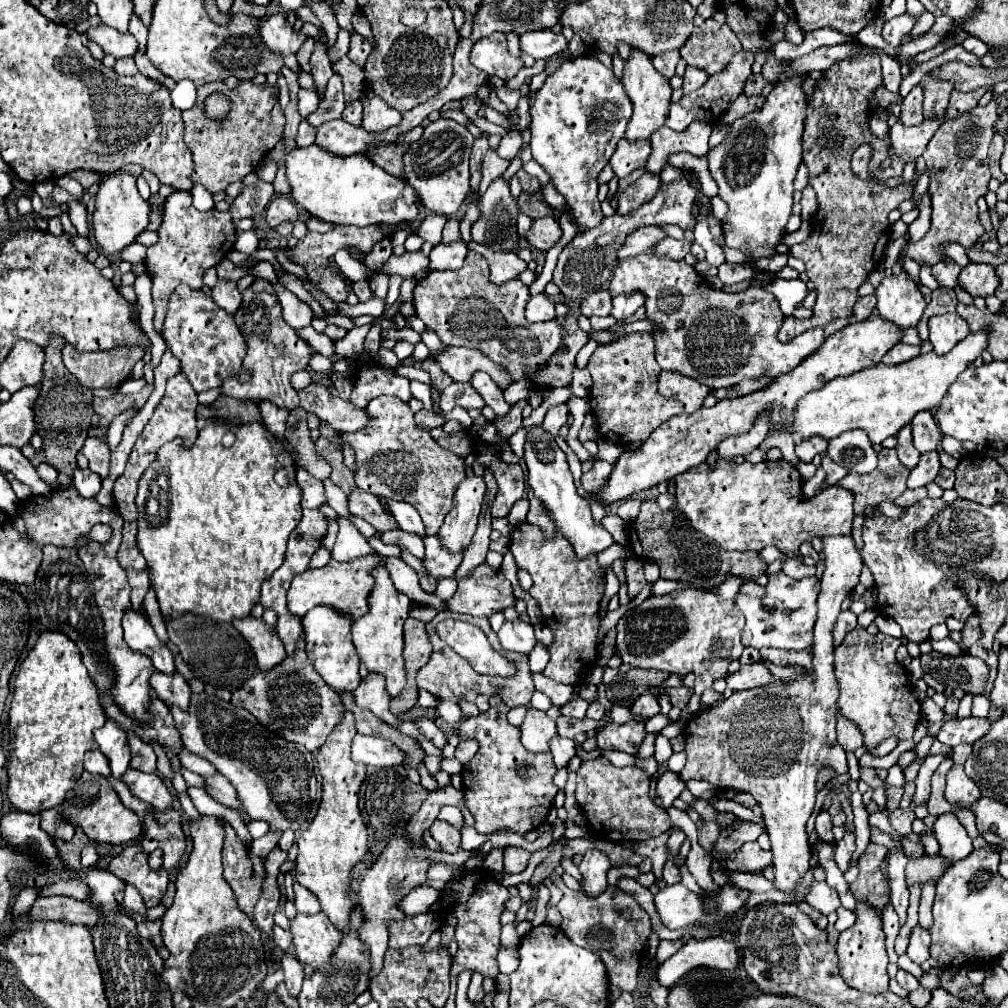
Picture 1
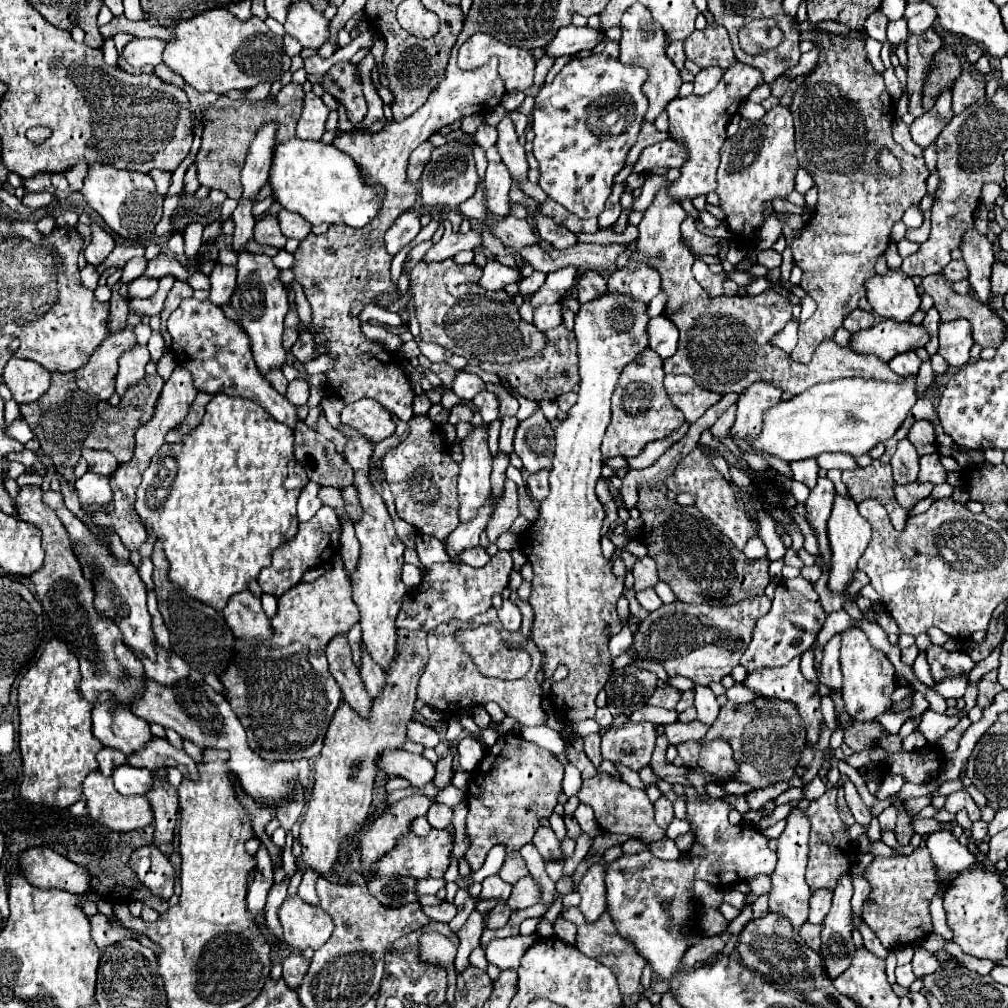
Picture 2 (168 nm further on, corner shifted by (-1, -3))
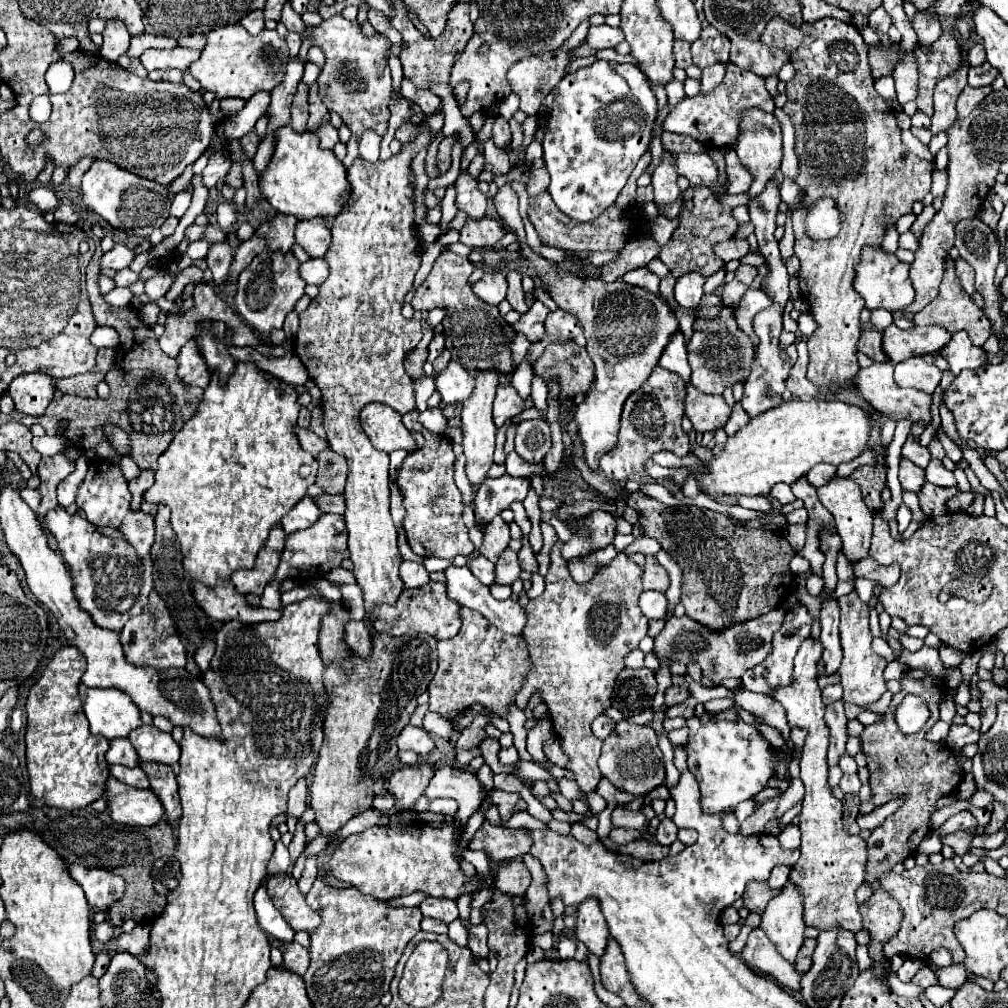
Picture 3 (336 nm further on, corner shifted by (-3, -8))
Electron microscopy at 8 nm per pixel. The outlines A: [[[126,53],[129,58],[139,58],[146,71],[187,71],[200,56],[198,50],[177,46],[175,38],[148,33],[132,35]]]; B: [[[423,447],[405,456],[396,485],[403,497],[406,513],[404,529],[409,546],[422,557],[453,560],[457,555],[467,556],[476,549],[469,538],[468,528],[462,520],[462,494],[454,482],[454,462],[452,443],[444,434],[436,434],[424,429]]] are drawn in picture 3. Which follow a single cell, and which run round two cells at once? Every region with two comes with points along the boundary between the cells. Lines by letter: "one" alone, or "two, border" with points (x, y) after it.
A: two, border (177, 46), (149, 47), (140, 54), (139, 58)
B: one

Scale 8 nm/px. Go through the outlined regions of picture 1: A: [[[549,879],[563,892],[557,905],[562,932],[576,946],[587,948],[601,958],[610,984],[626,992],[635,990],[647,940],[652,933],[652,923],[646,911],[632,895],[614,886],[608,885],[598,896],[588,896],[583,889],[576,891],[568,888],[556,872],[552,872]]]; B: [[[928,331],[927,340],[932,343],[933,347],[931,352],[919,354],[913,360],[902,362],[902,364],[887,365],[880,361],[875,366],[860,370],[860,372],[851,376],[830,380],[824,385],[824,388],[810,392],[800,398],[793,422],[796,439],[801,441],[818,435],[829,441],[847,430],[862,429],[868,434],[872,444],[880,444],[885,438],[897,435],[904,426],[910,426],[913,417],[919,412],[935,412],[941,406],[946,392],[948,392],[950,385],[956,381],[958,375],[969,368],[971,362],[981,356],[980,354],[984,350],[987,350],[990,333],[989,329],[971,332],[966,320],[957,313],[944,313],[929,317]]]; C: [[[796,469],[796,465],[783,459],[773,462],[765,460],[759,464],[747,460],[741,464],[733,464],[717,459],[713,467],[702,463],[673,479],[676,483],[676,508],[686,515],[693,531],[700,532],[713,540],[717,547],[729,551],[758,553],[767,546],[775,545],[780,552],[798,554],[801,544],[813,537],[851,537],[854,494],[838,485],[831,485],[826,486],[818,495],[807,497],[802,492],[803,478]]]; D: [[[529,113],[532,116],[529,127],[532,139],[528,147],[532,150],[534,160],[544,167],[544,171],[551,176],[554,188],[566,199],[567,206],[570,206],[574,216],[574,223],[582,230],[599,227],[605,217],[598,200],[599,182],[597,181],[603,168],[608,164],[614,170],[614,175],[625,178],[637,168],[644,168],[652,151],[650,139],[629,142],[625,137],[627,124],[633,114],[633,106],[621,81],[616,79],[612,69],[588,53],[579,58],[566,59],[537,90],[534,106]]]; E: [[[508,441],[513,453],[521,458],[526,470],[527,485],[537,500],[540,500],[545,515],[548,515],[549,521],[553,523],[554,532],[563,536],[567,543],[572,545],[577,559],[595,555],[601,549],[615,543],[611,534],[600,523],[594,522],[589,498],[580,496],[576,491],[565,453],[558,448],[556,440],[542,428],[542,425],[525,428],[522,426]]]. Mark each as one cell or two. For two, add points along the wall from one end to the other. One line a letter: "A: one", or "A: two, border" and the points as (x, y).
A: one
B: two, border (970, 330), (945, 354), (933, 351)
C: one
D: two, border (624, 137), (617, 142), (615, 150), (607, 160), (608, 163)
E: two, border (533, 427), (524, 440), (522, 460)

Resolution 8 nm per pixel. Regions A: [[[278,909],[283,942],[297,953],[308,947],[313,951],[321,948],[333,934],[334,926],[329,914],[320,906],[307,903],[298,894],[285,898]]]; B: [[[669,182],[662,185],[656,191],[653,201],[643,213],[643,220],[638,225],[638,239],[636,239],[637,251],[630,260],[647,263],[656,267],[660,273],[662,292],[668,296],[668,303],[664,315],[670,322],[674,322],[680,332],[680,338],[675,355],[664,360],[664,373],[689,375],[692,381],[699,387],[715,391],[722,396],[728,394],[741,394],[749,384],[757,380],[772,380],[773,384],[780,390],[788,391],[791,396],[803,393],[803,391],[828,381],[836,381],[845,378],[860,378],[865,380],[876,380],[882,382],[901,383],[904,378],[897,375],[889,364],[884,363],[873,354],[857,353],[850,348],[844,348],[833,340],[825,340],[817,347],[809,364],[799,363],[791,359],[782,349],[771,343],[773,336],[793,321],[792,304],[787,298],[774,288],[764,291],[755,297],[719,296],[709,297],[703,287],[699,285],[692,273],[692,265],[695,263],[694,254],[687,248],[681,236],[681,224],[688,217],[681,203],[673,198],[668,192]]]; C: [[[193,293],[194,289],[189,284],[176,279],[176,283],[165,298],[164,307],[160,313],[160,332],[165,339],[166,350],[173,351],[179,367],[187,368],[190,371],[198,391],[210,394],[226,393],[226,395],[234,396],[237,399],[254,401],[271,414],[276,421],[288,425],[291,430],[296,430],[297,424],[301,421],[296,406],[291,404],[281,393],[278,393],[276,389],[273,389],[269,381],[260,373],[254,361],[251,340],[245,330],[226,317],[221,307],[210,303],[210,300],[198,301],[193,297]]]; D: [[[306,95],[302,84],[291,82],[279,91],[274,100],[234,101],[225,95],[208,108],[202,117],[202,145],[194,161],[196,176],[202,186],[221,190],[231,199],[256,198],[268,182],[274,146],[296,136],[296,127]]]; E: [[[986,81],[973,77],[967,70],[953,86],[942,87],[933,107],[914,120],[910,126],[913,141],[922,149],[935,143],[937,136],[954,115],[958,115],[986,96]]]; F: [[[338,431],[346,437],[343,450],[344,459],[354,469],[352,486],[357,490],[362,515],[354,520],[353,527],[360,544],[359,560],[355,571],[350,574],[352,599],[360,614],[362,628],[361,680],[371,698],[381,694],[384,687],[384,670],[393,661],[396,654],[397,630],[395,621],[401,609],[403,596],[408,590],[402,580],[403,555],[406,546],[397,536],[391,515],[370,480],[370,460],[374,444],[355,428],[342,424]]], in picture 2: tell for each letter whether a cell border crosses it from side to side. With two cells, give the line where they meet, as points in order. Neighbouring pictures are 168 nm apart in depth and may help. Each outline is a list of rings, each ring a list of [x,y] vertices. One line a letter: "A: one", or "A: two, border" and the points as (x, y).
A: one
B: one
C: two, border (192, 297), (184, 298), (166, 320), (165, 326), (172, 339), (172, 349)
D: two, border (276, 141), (275, 121), (265, 122), (256, 131), (246, 150), (239, 174), (243, 195)
E: two, border (952, 86), (951, 110), (954, 114)
F: two, border (364, 645), (370, 657), (384, 669)

